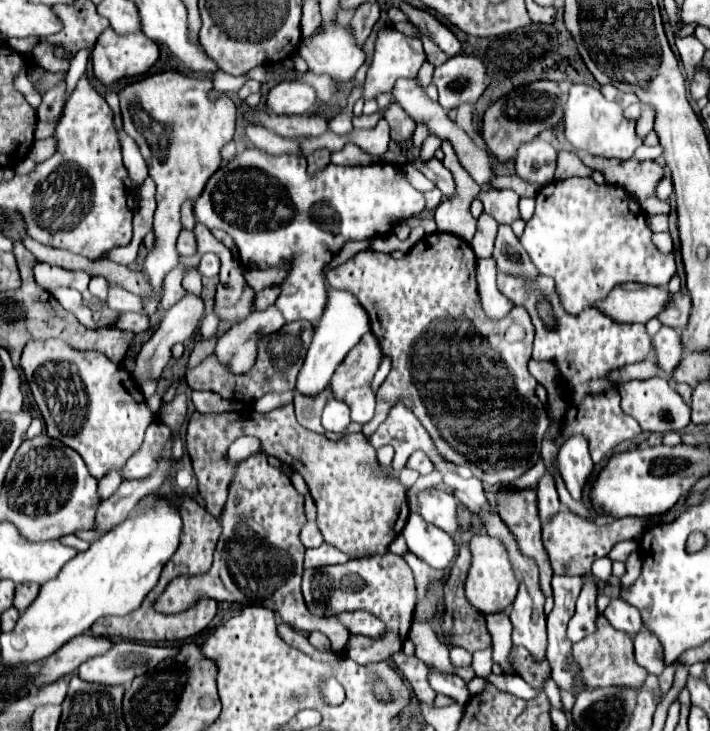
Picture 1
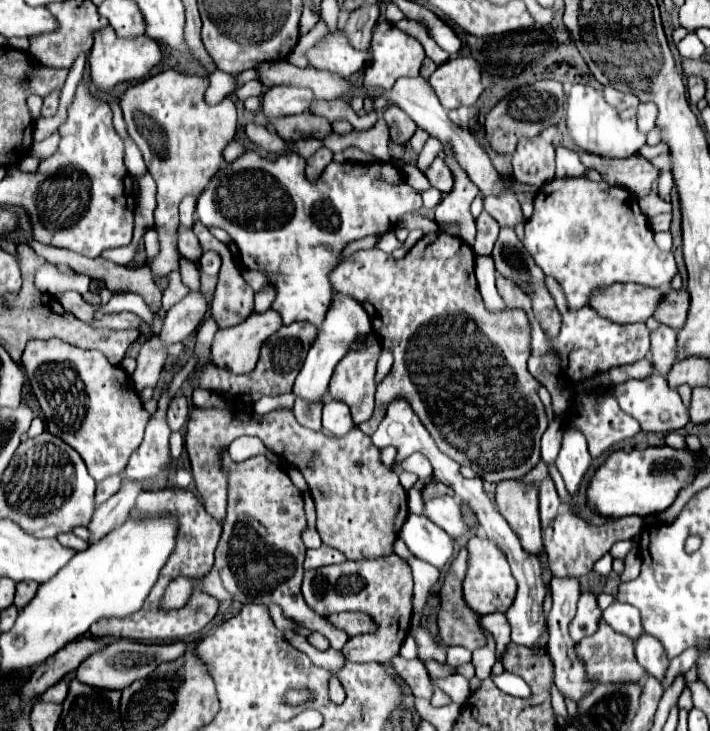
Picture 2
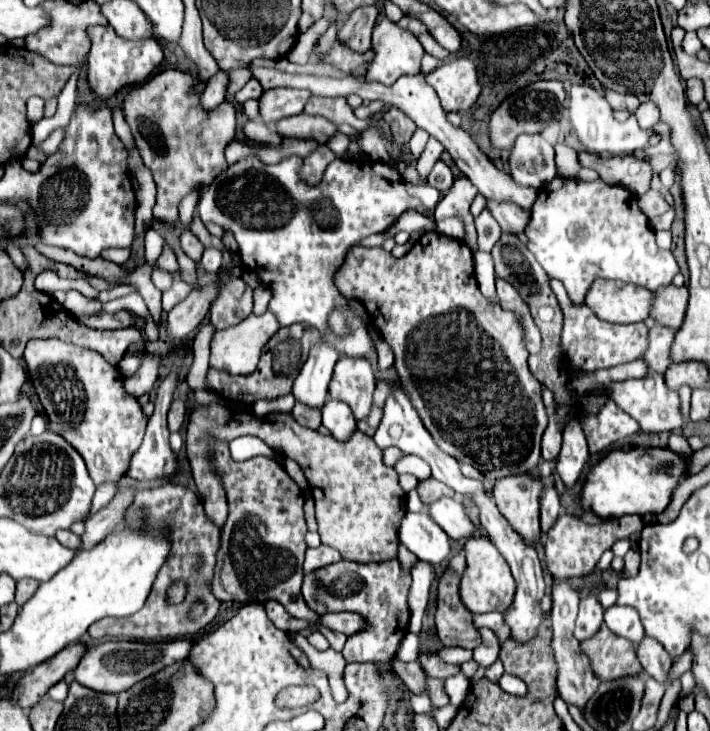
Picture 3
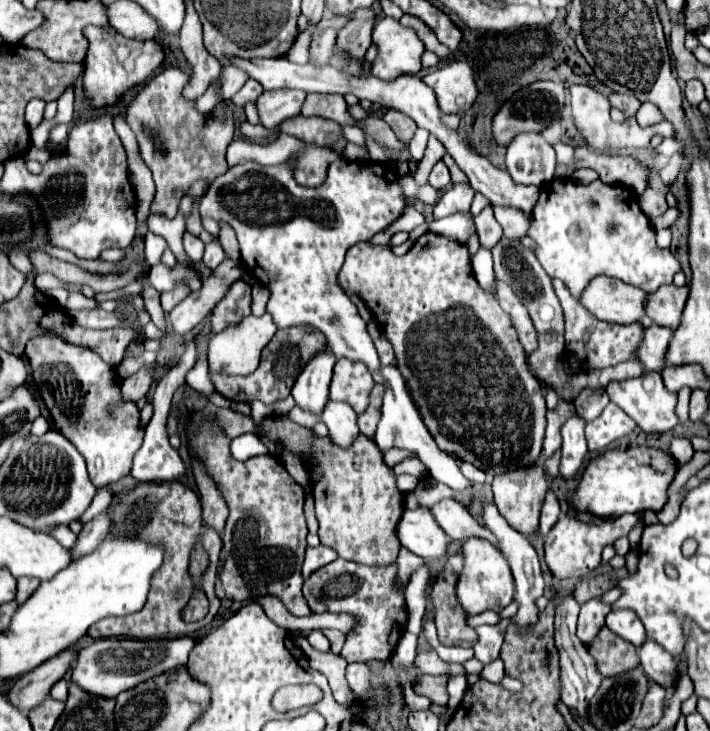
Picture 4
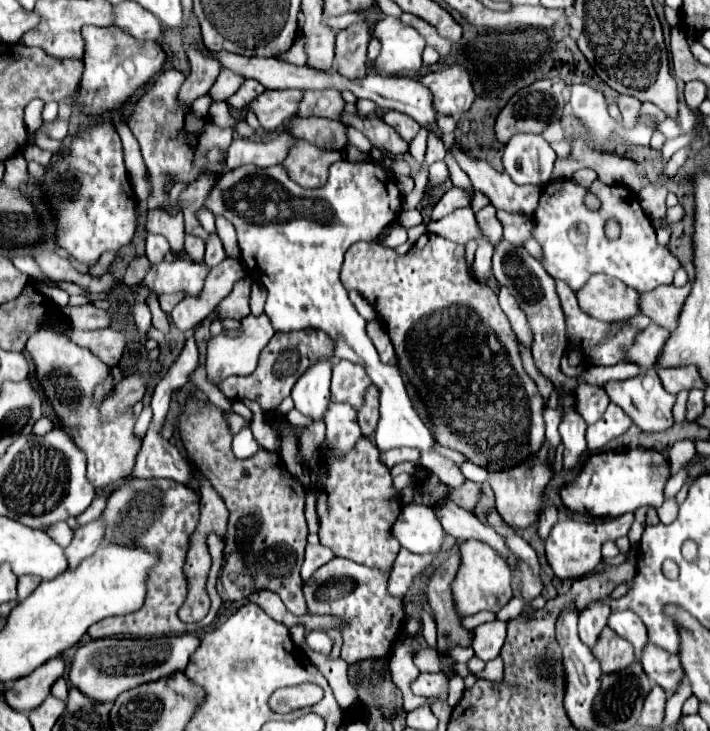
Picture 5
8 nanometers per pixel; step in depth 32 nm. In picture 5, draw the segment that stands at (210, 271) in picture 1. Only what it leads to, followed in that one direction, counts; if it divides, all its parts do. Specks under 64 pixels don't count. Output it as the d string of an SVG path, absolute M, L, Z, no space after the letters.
M210 234L210 238L206 240L204 262L208 266L218 266L224 258L226 258L226 254L224 254L224 248L222 248L222 240L218 238L218 234Z

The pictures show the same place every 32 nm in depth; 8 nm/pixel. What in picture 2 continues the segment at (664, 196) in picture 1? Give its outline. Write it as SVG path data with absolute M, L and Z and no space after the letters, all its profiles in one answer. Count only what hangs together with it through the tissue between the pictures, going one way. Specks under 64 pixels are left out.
M668 168L668 170L662 170L662 172L660 172L660 188L658 188L658 194L660 194L662 198L666 198L666 196L670 194L672 186L674 186L672 170L670 170L670 168Z

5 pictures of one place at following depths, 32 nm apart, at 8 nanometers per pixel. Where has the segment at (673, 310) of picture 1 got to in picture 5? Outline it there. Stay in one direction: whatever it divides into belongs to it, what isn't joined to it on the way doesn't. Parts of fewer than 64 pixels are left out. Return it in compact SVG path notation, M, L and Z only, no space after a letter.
M688 282L684 288L676 288L670 284L646 292L640 296L640 312L646 314L654 324L672 332L676 328L676 320L690 290L692 290L692 282Z

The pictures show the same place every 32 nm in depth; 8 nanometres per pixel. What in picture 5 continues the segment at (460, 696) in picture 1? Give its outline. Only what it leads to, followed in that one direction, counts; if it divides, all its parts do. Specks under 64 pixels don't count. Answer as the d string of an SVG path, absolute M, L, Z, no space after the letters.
M462 676L450 678L450 684L448 684L448 700L446 702L450 706L456 706L460 702L462 692L464 692L464 680L462 680Z

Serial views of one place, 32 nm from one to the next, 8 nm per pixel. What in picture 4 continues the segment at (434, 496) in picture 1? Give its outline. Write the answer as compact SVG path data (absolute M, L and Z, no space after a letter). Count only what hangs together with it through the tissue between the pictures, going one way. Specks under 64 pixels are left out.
M444 498L442 502L438 502L436 506L432 506L432 514L436 518L436 522L442 526L442 530L452 538L452 540L468 540L468 538L482 538L488 540L490 544L496 544L496 536L492 536L492 532L488 532L488 528L484 528L484 524L480 524L464 506L460 506L454 498Z

